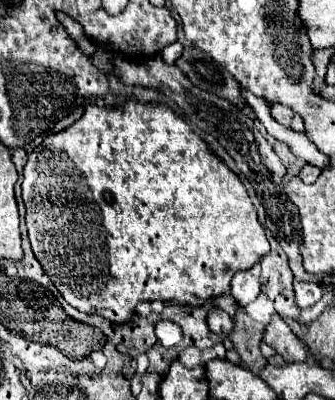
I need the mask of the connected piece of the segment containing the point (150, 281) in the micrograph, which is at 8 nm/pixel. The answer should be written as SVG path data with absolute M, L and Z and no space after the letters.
M127 101L121 107L100 107L94 103L85 106L85 113L71 127L45 137L41 147L37 147L23 169L23 197L61 197L61 209L101 209L101 229L105 229L105 253L109 253L109 281L105 281L105 293L101 293L101 305L97 305L97 315L113 321L125 323L135 313L139 301L181 301L183 305L203 305L211 297L229 293L231 277L235 271L251 269L265 253L269 253L269 239L263 225L257 219L255 205L247 195L245 185L217 155L209 151L205 141L191 131L191 127L179 119L173 109L161 103L139 103Z

